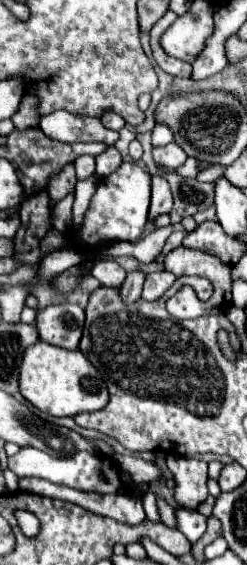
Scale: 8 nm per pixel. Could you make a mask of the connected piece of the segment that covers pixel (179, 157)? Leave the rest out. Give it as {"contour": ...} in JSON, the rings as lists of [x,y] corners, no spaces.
{"contour":[[[170,142],[164,148],[154,148],[152,156],[154,156],[154,160],[160,166],[166,166],[166,168],[172,168],[172,170],[180,168],[186,162],[186,158],[188,158],[188,156],[184,156],[184,150],[178,144],[174,144],[174,142]]]}

